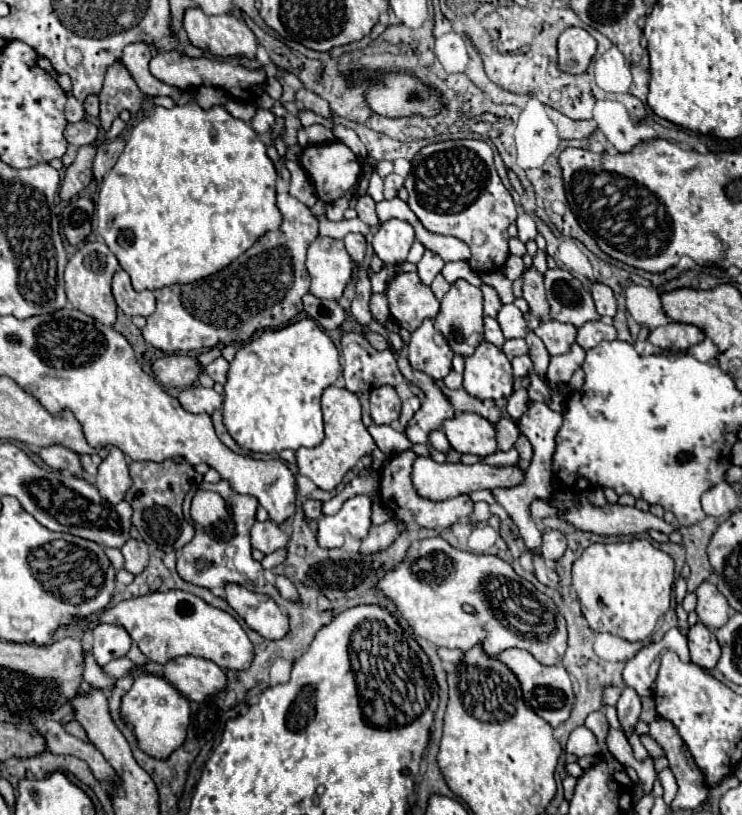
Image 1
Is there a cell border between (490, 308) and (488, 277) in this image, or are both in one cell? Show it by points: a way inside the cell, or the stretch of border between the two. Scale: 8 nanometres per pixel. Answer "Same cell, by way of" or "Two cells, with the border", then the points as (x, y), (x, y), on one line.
Two cells, with the border (484, 283), (495, 288), (495, 290), (499, 293), (499, 296), (501, 297), (501, 302), (504, 305)

